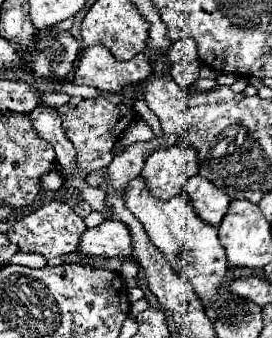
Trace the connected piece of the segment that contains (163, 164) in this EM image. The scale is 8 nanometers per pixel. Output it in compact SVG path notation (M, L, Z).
M174 144L150 154L144 162L142 178L158 200L170 200L184 190L184 184L198 174L196 150L188 144Z

